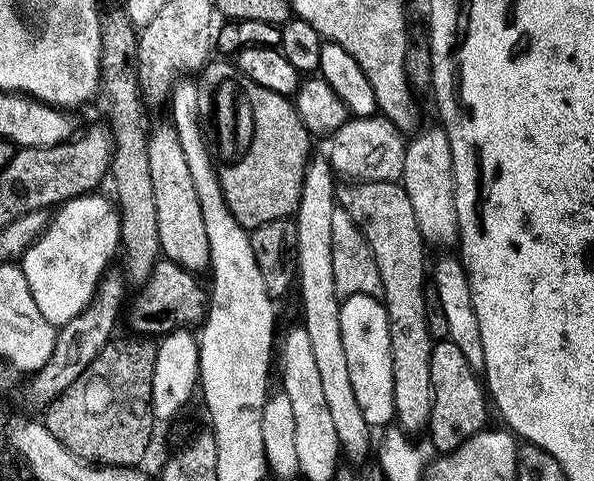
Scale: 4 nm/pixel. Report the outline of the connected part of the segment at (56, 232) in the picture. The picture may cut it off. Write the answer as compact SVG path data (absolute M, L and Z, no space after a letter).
M101 192L62 202L54 214L57 215L50 217L45 229L33 239L33 245L26 248L19 265L27 276L29 294L39 304L39 312L52 326L60 327L83 312L102 275L110 269L109 261L119 250L121 216L118 207Z

